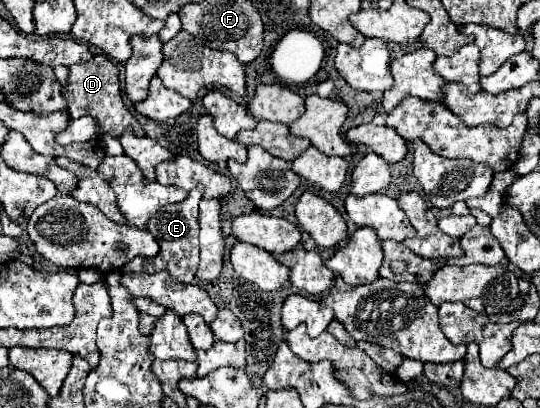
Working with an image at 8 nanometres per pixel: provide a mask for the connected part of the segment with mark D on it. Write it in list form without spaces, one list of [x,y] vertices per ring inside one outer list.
[[[93,55],[85,63],[71,65],[69,75],[67,75],[67,85],[61,89],[61,93],[67,101],[67,113],[71,115],[71,119],[79,119],[83,115],[89,115],[99,123],[103,133],[109,133],[113,137],[119,137],[127,127],[137,123],[135,117],[125,107],[125,103],[121,101],[117,67],[105,55]]]

